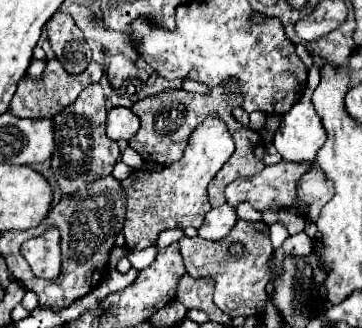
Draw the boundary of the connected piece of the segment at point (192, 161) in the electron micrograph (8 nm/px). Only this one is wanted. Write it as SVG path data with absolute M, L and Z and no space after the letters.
M209 115L189 137L185 155L181 161L165 167L163 171L133 171L121 187L127 197L125 217L125 245L129 251L141 251L157 241L157 235L165 229L199 229L207 211L211 209L207 197L207 185L219 173L219 169L233 155L233 137L217 115Z

